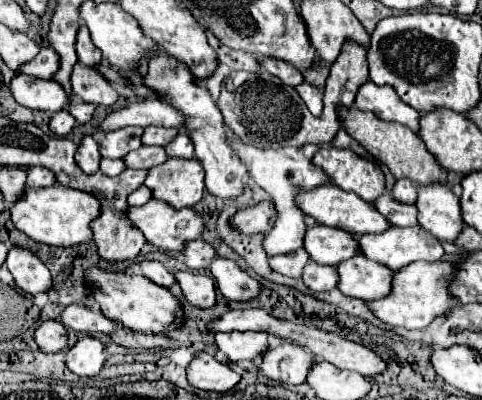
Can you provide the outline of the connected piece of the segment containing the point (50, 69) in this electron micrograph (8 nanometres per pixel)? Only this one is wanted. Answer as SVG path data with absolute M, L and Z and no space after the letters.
M41 48L35 58L21 64L19 72L35 78L51 78L57 72L57 54L51 48Z

